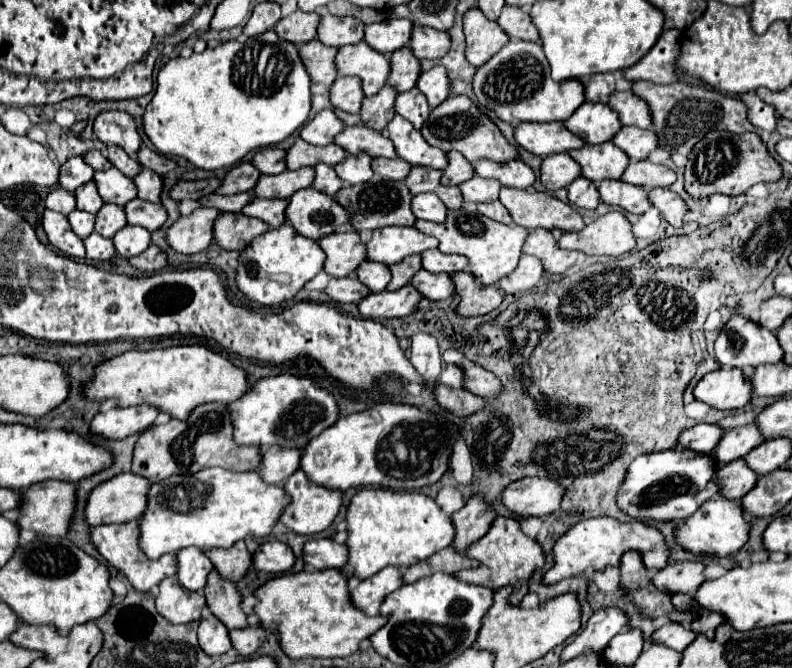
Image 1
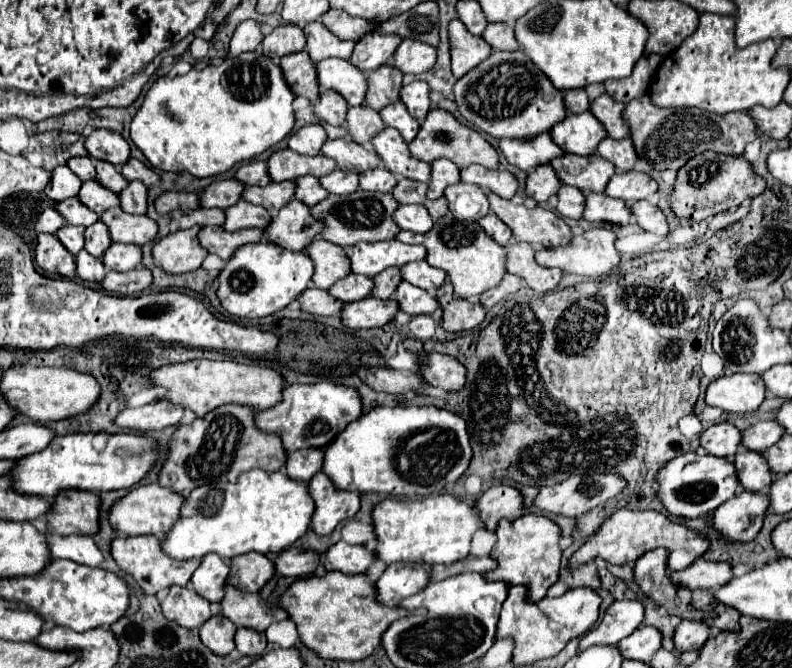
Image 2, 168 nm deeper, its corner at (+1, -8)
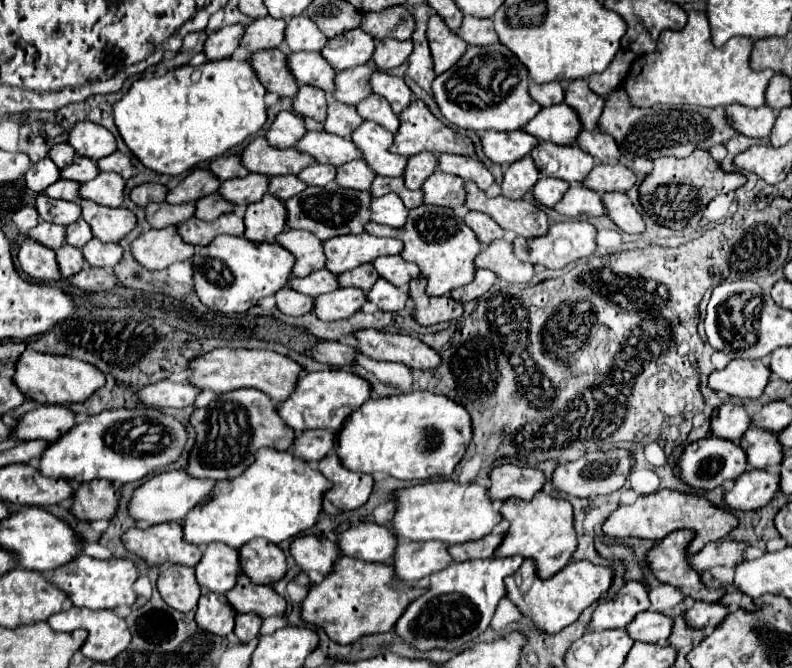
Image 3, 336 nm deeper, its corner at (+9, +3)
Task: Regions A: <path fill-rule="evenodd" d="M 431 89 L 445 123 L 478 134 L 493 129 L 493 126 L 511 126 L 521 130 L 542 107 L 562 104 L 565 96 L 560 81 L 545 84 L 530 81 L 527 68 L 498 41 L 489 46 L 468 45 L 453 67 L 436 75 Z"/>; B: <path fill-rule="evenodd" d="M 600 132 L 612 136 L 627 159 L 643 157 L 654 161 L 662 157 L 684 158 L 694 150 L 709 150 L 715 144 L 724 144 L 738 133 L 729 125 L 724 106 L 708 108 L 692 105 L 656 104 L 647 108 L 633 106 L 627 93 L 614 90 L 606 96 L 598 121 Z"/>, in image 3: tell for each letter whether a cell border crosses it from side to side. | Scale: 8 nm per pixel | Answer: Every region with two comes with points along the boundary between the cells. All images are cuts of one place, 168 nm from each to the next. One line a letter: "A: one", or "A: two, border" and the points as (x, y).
A: two, border (530, 81), (527, 84), (527, 92), (541, 107)
B: one

